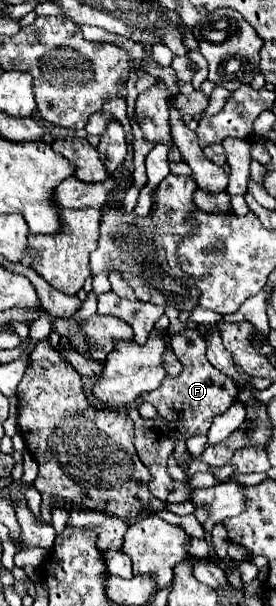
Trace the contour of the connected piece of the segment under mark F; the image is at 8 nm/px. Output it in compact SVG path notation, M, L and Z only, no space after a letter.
M188 328L188 330L182 330L174 336L170 336L170 346L182 366L182 372L178 376L168 376L166 380L162 380L160 388L142 396L142 400L150 402L156 408L158 418L164 422L164 426L156 424L160 420L140 418L134 428L134 432L136 432L134 446L136 446L140 460L148 466L148 470L152 474L150 492L164 502L186 502L186 500L190 500L192 490L190 490L188 482L178 482L168 476L168 458L174 452L176 442L188 440L198 434L206 434L212 424L212 418L218 414L224 414L236 402L238 388L232 380L228 380L228 376L220 374L206 360L206 354L204 354L206 344L204 344L204 338L198 332L198 328Z

